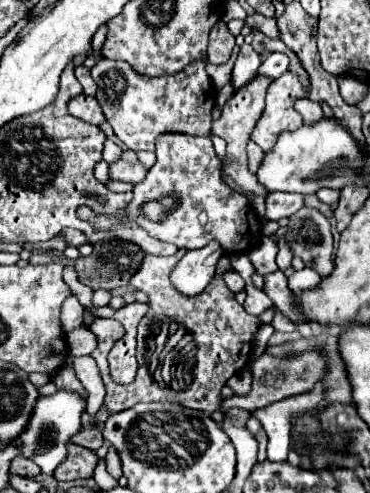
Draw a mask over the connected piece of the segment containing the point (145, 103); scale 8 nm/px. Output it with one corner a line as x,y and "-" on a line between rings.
207,56
185,66
177,74
169,76
145,76
135,72
121,60
99,58
91,68
91,76
97,82
97,102
103,108
105,120
111,124
115,136
127,144
129,150
155,150
155,140
161,134
189,134
207,136
211,132
211,110
215,106
217,90
211,78
205,74

